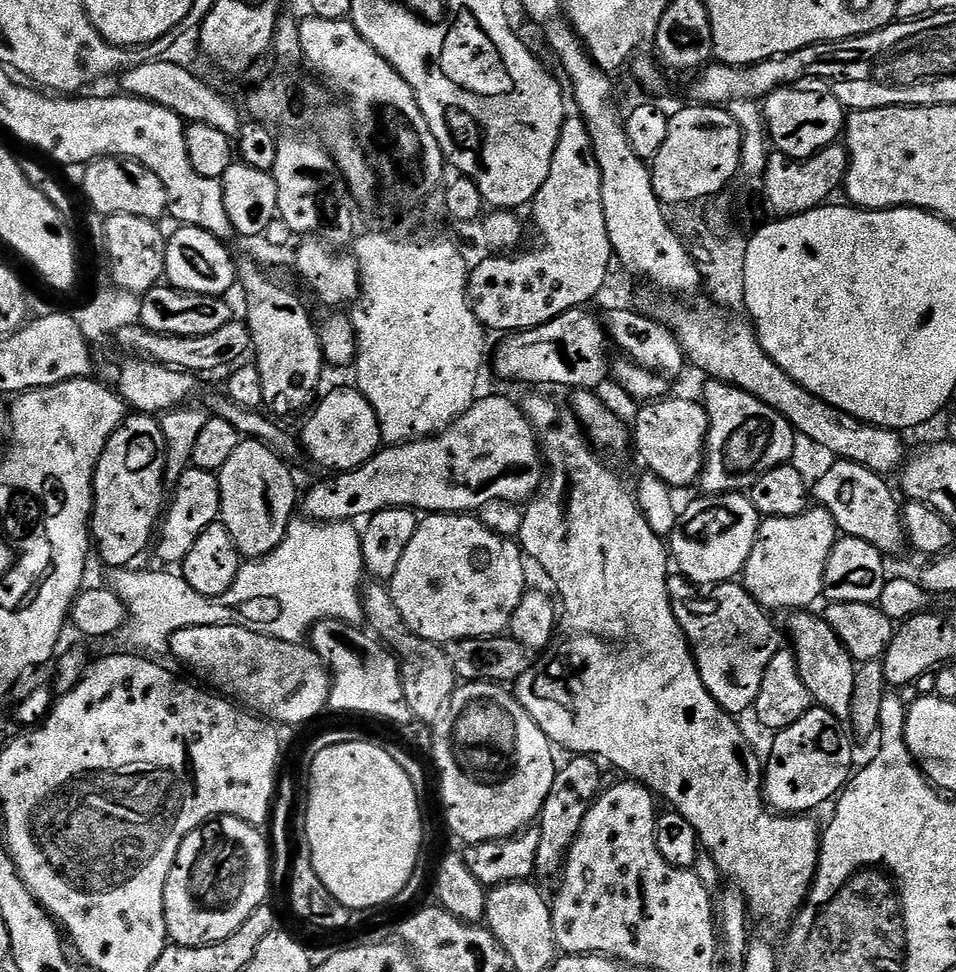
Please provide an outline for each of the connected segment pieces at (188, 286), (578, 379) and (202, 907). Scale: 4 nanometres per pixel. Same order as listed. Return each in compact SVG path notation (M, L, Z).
M180 226L164 245L164 274L167 283L180 292L224 296L237 283L236 260L228 253L229 245L201 228Z
M571 308L570 311L564 312L558 318L554 318L550 322L546 322L537 328L531 328L525 332L514 332L503 337L504 340L496 348L496 357L491 357L490 364L496 367L496 372L504 380L517 380L520 384L557 384L560 388L568 388L567 390L596 390L601 383L607 381L610 376L610 364L608 368L608 348L610 349L610 340L605 333L604 325L601 317L591 316L588 310L584 308Z
M217 816L195 828L182 842L176 864L170 870L170 878L164 887L164 917L168 927L168 939L172 944L197 948L213 944L222 938L230 938L254 909L261 907L268 896L268 883L272 880L272 864L268 861L268 844L259 827L247 824L237 816Z

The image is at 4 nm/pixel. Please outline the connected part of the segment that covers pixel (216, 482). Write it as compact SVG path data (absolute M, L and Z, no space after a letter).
M190 467L182 474L182 478L178 478L173 492L176 493L173 496L171 493L154 544L154 552L156 548L156 556L164 566L183 565L186 554L190 554L194 542L198 542L198 534L202 534L206 526L217 523L220 515L220 477L215 472Z

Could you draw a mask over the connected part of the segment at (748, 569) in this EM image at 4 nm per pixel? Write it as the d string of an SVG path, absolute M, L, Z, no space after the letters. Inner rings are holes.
M809 506L805 512L794 518L769 516L761 519L754 550L742 573L746 591L765 610L788 608L787 610L808 610L812 603L824 595L826 562L836 545L838 529L834 518L819 506Z

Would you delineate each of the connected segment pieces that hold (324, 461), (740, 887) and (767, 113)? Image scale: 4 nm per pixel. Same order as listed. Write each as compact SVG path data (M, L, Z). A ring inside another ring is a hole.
M355 387L336 388L329 396L323 396L307 413L308 421L302 435L303 451L314 463L333 468L333 473L355 472L382 447L378 418L368 399Z
M532 396L528 401L523 401L522 404L524 415L527 416L528 420L532 423L532 428L536 431L536 439L540 445L540 451L542 453L542 459L546 465L546 479L539 492L536 493L535 497L527 501L526 507L528 508L524 512L524 517L520 520L520 536L518 535L518 543L525 555L525 557L531 558L532 556L536 559L536 564L545 572L546 575L552 579L552 584L556 587L555 595L558 597L559 603L562 605L562 611L558 616L558 631L550 645L550 647L543 653L544 660L535 661L534 666L529 667L528 671L523 672L521 676L517 677L514 681L514 695L518 703L524 707L526 714L530 714L530 718L534 718L534 722L541 728L543 732L548 735L548 739L552 741L553 745L557 749L560 748L569 748L569 753L572 754L587 754L597 761L605 762L604 760L609 760L614 767L617 768L620 772L625 772L625 777L631 778L633 781L639 782L644 785L646 788L651 788L653 793L661 801L669 800L671 807L675 811L682 814L682 818L686 818L686 822L690 822L690 826L694 826L694 830L698 834L700 839L700 847L706 853L709 858L711 858L714 863L718 866L721 877L731 887L735 888L736 891L740 892L744 896L744 901L747 904L747 907L750 909L751 915L756 916L760 920L765 920L768 924L784 924L787 925L789 921L795 917L796 913L800 911L801 906L803 906L805 900L808 898L808 891L812 889L812 879L816 876L816 867L820 861L820 841L822 839L821 829L818 827L816 829L816 824L812 821L813 817L808 814L777 814L771 811L767 804L764 802L764 777L762 775L762 760L756 757L756 752L754 749L748 745L748 740L746 737L740 733L740 728L735 724L733 717L729 713L725 712L724 709L718 706L718 702L713 696L711 696L706 690L706 686L702 682L700 677L700 671L696 665L696 658L692 654L692 646L688 643L686 634L682 630L682 626L678 626L678 618L674 618L674 610L670 606L670 598L668 597L668 577L670 575L670 569L668 569L668 564L670 568L670 552L666 547L665 541L661 539L658 534L654 534L650 526L647 524L647 520L644 517L643 513L640 510L639 505L637 504L637 499L631 491L624 489L624 484L599 460L601 457L598 455L597 449L593 448L588 437L584 435L584 429L580 427L579 420L576 419L576 416L571 410L571 407L564 406L564 408L559 408L552 400L547 400L544 396Z
M780 88L765 97L762 120L771 145L781 155L805 160L841 137L846 126L846 109L828 93L805 88Z

